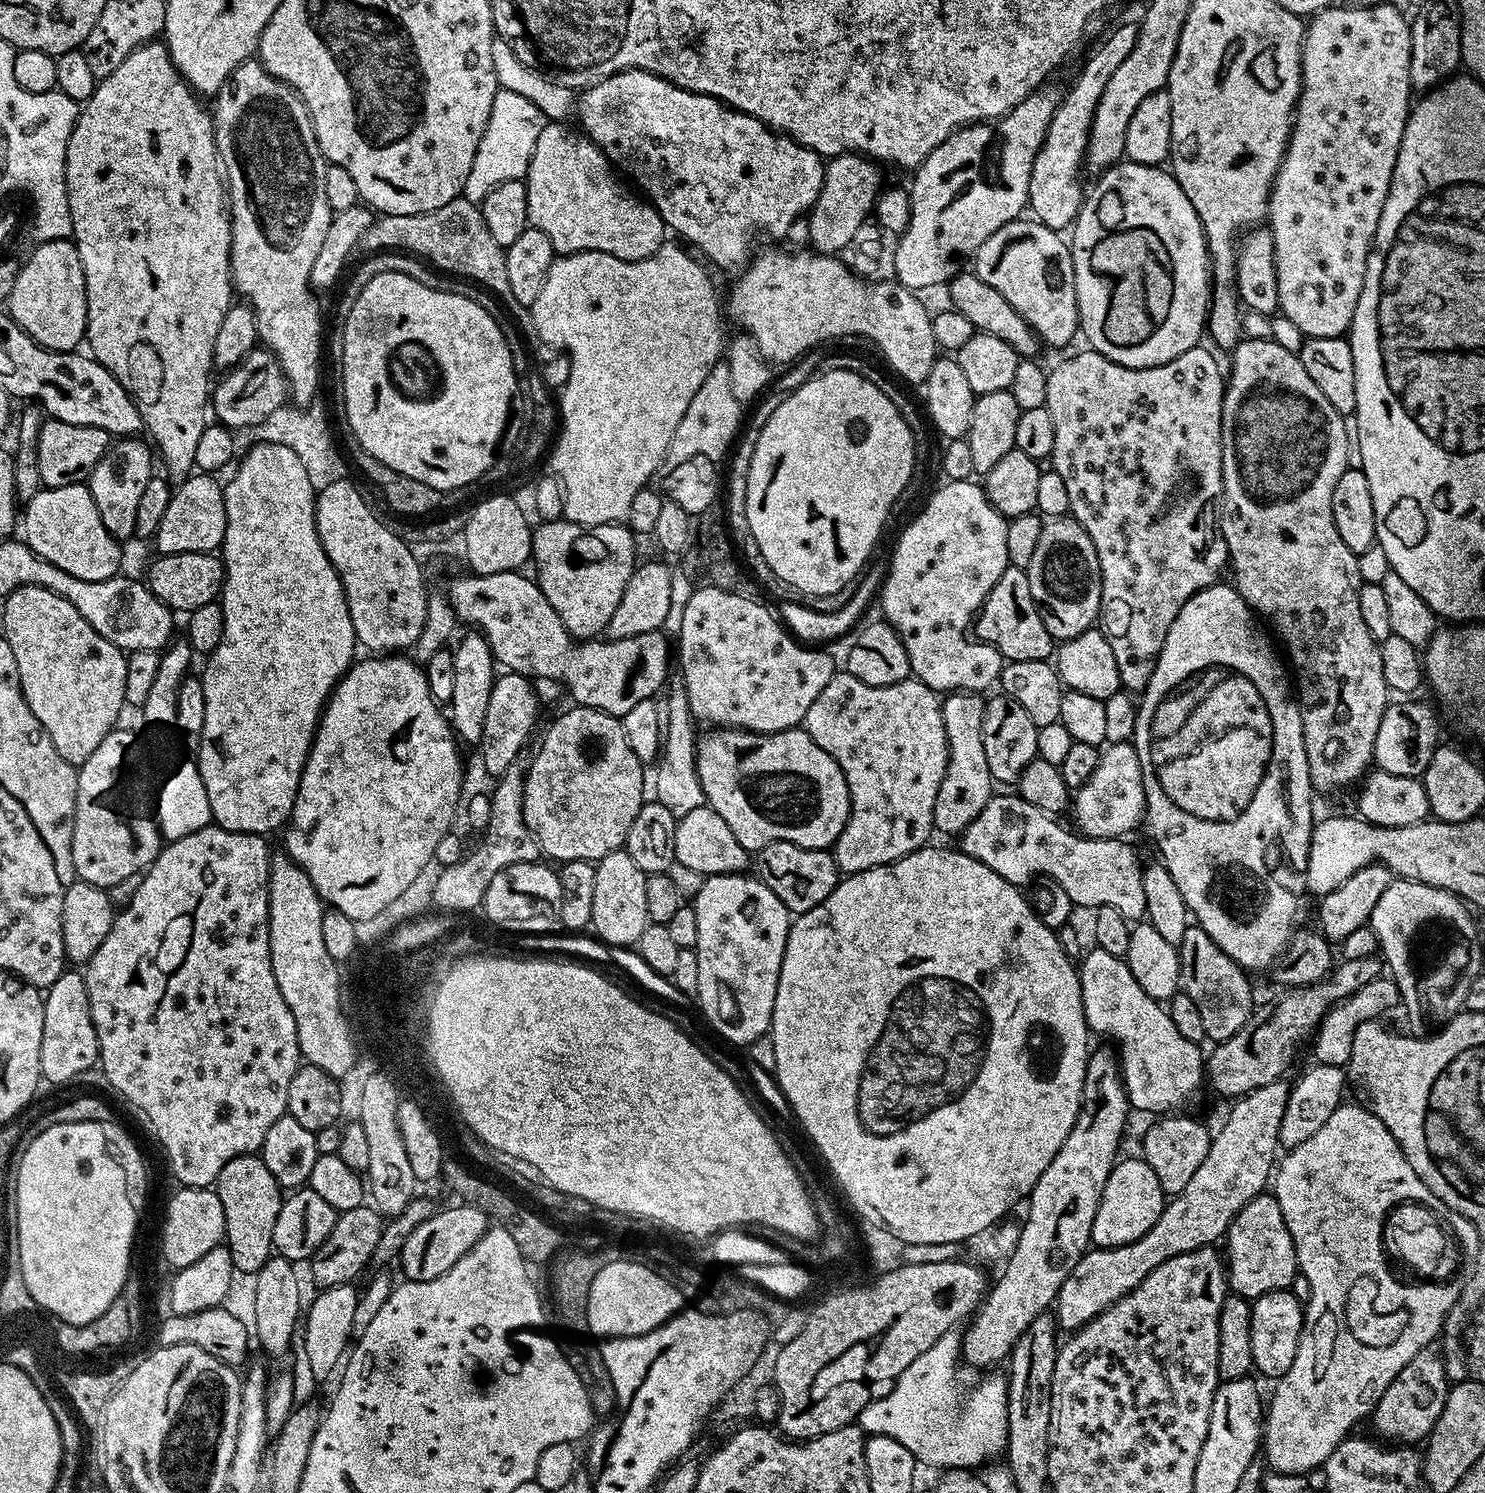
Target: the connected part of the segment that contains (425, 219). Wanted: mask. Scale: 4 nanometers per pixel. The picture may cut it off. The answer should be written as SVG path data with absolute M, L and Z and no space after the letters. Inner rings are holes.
M457 198L446 206L442 206L436 212L426 214L414 214L413 216L385 216L373 219L370 230L358 238L355 251L360 254L375 254L381 250L407 250L425 261L431 262L437 269L448 274L455 274L460 278L467 278L477 285L483 286L493 297L510 297L510 282L506 279L506 258L504 249L498 242L494 242L490 232L486 230L486 224L480 214L477 205L469 200Z

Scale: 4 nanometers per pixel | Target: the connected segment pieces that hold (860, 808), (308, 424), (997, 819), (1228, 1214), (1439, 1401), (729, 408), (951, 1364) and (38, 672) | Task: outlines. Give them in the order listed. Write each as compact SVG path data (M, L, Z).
M840 670L833 674L830 682L826 682L822 694L818 694L818 698L814 698L810 710L803 718L802 727L805 732L810 734L810 738L814 738L814 742L818 742L818 746L822 746L822 750L826 750L826 754L830 754L830 758L834 758L834 762L838 762L838 766L842 766L848 787L848 820L844 824L844 829L838 834L834 845L836 865L840 867L841 873L851 874L870 870L874 866L889 864L906 854L918 851L929 843L928 835L933 835L934 832L932 822L934 798L938 798L938 786L942 786L942 778L948 765L948 739L946 738L946 726L942 722L941 703L942 700L938 693L921 680L909 678L897 684L875 688L854 678L847 670Z
M285 406L274 410L274 414L270 414L261 424L256 425L254 435L257 441L266 444L290 446L290 450L294 450L294 454L302 458L302 466L306 470L306 475L310 477L310 486L319 490L345 479L346 456L341 445L340 448L336 445L336 440L328 429L328 420L324 417L323 410L316 407Z
M1018 794L993 795L966 830L959 833L959 851L990 866L1002 878L1017 886L1027 885L1038 876L1054 878L1070 894L1073 905L1114 906L1130 922L1145 915L1144 869L1142 859L1124 838L1107 840L1077 834L1071 827L1063 828L1038 806L1026 802Z
M1275 1080L1266 1086L1255 1088L1245 1096L1239 1097L1236 1104L1228 1112L1224 1125L1215 1129L1212 1137L1212 1145L1202 1162L1194 1178L1190 1178L1186 1190L1182 1190L1177 1196L1171 1197L1165 1203L1158 1222L1142 1238L1138 1238L1132 1244L1118 1246L1117 1248L1096 1248L1085 1252L1084 1257L1074 1266L1074 1270L1066 1278L1062 1290L1056 1296L1054 1315L1061 1329L1079 1330L1093 1320L1095 1316L1105 1312L1109 1306L1127 1292L1133 1292L1137 1286L1162 1262L1166 1262L1172 1256L1178 1256L1182 1252L1192 1252L1196 1248L1206 1248L1215 1245L1216 1239L1223 1237L1232 1225L1235 1216L1239 1216L1241 1210L1248 1207L1249 1202L1255 1196L1265 1191L1267 1180L1271 1179L1275 1164L1276 1152L1279 1149L1279 1130L1282 1124L1282 1116L1286 1110L1287 1100L1290 1096L1289 1083L1284 1080Z
M1431 1347L1423 1348L1386 1386L1382 1398L1372 1409L1370 1423L1376 1427L1375 1435L1389 1436L1389 1441L1403 1442L1413 1445L1416 1441L1423 1441L1432 1433L1432 1428L1438 1422L1438 1414L1442 1414L1442 1406L1448 1397L1450 1379L1444 1369L1444 1360L1438 1353L1432 1352Z
M717 362L711 368L710 374L706 376L706 381L702 382L702 386L698 388L698 393L694 394L694 398L690 400L690 405L686 408L686 413L682 416L677 430L671 439L667 454L664 459L663 467L665 469L672 468L675 463L692 460L694 457L705 457L707 460L718 462L725 454L729 453L733 442L737 439L739 430L742 426L742 416L740 420L740 410L742 404L736 400L732 387L730 385L730 372L727 363Z
M955 1331L948 1332L930 1350L914 1358L890 1391L873 1399L858 1417L865 1433L894 1438L921 1465L937 1464L940 1470L971 1469L972 1464L992 1460L1008 1447L1007 1379L1003 1375L984 1376L964 1396L956 1377L956 1359L962 1356L962 1340L956 1335Z
M23 584L3 597L4 632L3 639L10 642L14 658L18 662L20 689L38 722L50 734L54 750L66 758L73 766L79 766L98 750L102 738L117 727L116 719L120 711L126 708L126 666L128 656L121 652L117 644L106 642L86 618L70 604L66 598L58 598L50 590L37 584Z

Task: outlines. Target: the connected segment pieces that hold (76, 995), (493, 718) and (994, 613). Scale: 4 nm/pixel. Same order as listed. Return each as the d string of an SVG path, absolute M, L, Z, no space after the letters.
M65 970L44 996L42 1014L42 1054L40 1055L40 1075L52 1084L64 1084L83 1072L97 1067L100 1059L98 1034L90 1014L90 998L86 994L86 982L76 970Z
M505 671L492 681L490 706L486 706L486 722L482 722L482 738L478 745L480 760L492 778L499 778L512 763L517 761L536 719L540 716L540 696L529 677Z
M1009 566L1002 578L994 582L984 600L984 607L975 617L974 636L985 644L993 644L1005 661L1048 660L1053 655L1054 641L1042 622L1040 608L1030 594L1030 582L1025 569Z

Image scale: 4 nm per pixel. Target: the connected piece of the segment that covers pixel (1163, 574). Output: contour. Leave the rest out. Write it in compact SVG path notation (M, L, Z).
M1197 346L1186 350L1186 354L1178 354L1178 358L1174 358L1169 364L1163 364L1157 368L1127 368L1121 364L1116 364L1110 358L1106 358L1101 352L1091 350L1083 350L1077 356L1072 356L1069 360L1064 360L1056 369L1048 372L1048 381L1046 382L1046 402L1044 407L1048 409L1050 418L1054 421L1054 450L1050 457L1050 468L1062 478L1063 485L1066 486L1066 495L1069 499L1068 512L1073 520L1079 522L1086 530L1086 534L1090 534L1090 542L1094 542L1094 550L1098 554L1098 566L1100 567L1100 577L1102 578L1102 598L1100 599L1100 615L1098 624L1101 631L1110 642L1114 658L1117 659L1119 678L1121 685L1127 690L1143 691L1145 685L1150 680L1150 674L1156 665L1157 659L1160 657L1162 646L1165 644L1166 634L1170 630L1170 626L1174 622L1174 618L1182 610L1182 606L1187 602L1193 594L1200 592L1203 588L1208 588L1211 584L1217 583L1221 579L1220 571L1226 568L1229 563L1228 547L1224 545L1224 533L1220 530L1220 518L1218 515L1218 501L1224 495L1224 483L1222 482L1222 402L1224 401L1224 386L1226 383L1225 369L1220 369L1220 364L1204 349L1204 346Z

